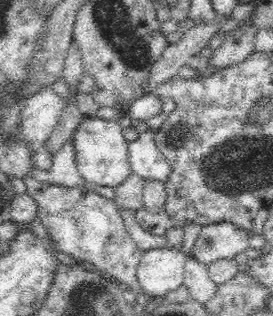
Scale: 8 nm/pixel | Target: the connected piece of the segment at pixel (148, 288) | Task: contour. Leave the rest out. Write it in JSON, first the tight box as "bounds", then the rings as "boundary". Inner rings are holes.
{"bounds":[137,247,185,297],"boundary":[[[173,247],[144,251],[137,267],[141,290],[163,297],[184,284],[185,256]]]}

